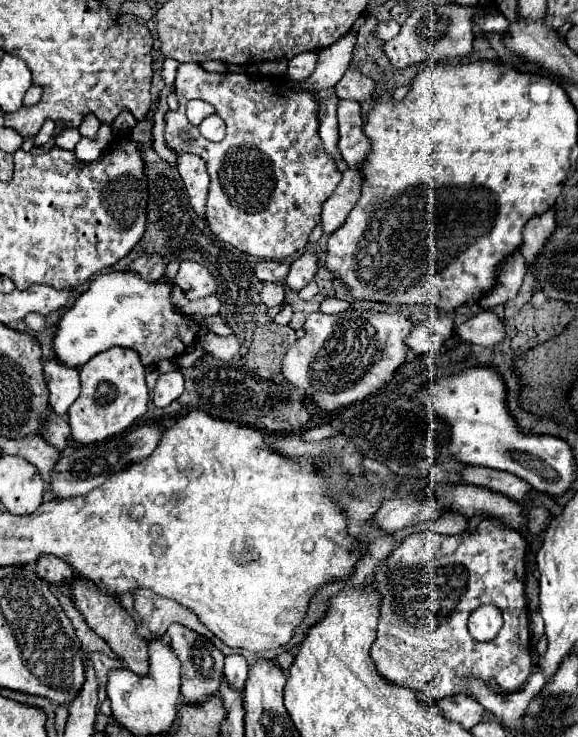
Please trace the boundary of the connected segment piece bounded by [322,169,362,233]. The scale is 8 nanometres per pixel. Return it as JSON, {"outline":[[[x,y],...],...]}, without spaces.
{"outline":[[[356,169],[344,171],[340,185],[322,205],[324,233],[334,233],[346,221],[348,213],[360,199],[360,187],[362,187],[362,173]]]}

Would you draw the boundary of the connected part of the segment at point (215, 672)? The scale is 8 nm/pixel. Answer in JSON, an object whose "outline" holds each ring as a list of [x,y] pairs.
{"outline":[[[172,623],[172,627],[168,627],[166,631],[168,639],[170,639],[170,647],[174,649],[176,657],[182,663],[182,697],[186,703],[202,703],[204,699],[208,699],[208,695],[214,695],[218,691],[220,685],[220,677],[222,677],[222,669],[224,669],[224,655],[222,651],[204,635],[198,635],[196,631],[180,625],[180,623]]]}

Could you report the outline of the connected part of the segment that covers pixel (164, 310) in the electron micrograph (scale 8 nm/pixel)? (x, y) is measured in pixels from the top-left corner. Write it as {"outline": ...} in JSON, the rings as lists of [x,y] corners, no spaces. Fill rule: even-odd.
{"outline":[[[132,271],[98,275],[88,291],[62,315],[54,335],[56,359],[70,367],[82,367],[110,347],[128,347],[140,353],[146,367],[154,367],[160,361],[176,361],[192,347],[196,333],[190,317],[174,307],[172,289],[174,285],[170,281],[148,283]],[[182,327],[186,327],[186,335]]]}

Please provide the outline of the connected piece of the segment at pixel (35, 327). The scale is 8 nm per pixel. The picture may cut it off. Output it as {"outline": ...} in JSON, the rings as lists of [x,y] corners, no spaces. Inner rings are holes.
{"outline":[[[26,315],[26,317],[24,317],[24,323],[26,323],[34,333],[48,329],[46,317],[42,317],[42,315]]]}

